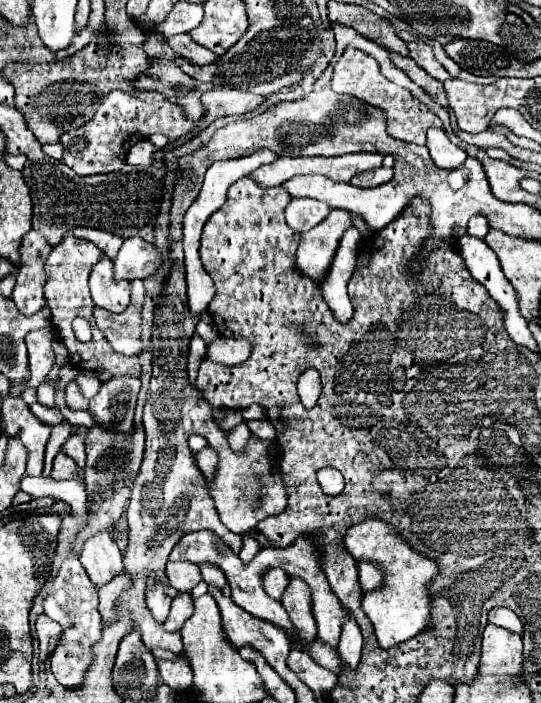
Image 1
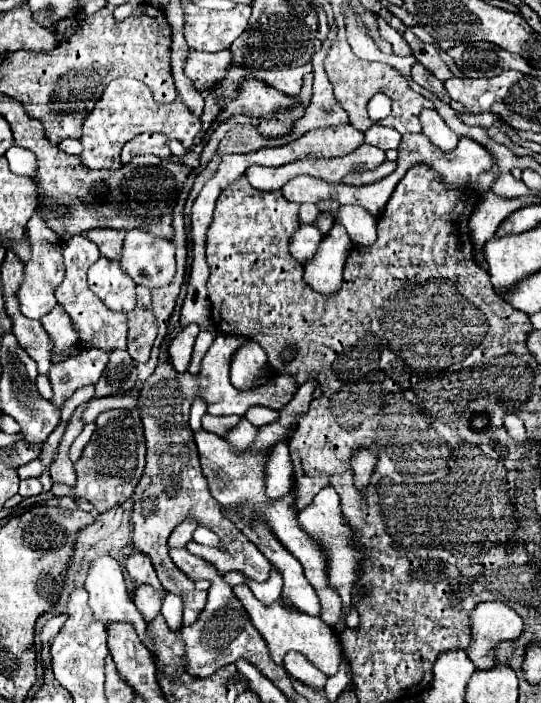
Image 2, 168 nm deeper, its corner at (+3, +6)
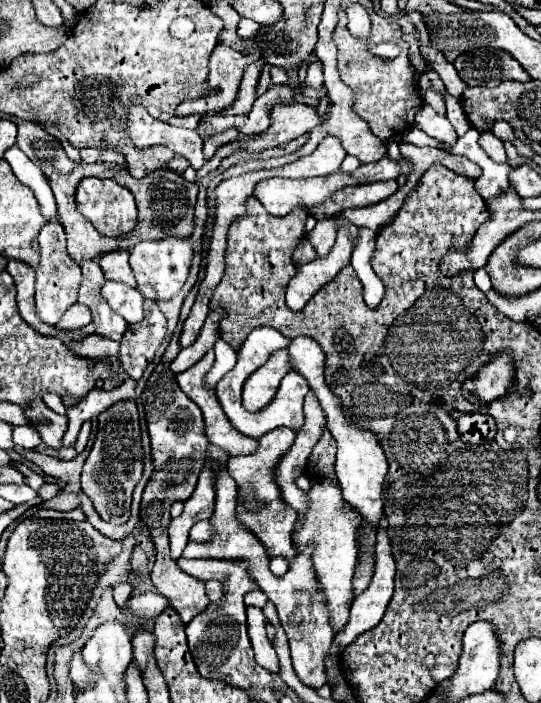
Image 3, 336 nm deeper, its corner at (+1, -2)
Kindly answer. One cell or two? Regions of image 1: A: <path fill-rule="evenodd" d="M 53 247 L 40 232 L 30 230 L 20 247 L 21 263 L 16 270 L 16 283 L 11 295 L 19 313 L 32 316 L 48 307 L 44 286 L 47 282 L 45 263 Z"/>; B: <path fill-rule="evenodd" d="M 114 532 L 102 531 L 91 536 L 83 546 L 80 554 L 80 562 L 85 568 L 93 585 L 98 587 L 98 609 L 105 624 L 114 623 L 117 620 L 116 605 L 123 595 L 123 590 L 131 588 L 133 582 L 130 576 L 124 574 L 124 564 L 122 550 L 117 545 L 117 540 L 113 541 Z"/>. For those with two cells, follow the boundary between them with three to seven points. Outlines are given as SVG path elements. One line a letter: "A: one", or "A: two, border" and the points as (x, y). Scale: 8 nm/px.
A: one
B: two, border (123, 573), (121, 572), (106, 584), (98, 587)

